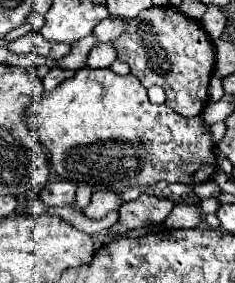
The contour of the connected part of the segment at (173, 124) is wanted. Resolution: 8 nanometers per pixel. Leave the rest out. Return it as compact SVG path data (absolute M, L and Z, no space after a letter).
M85 67L71 79L59 83L53 91L45 91L31 103L25 123L35 131L41 145L47 147L55 173L71 183L75 181L77 185L103 185L117 191L125 187L151 187L161 179L167 183L197 185L207 181L217 167L215 147L211 145L211 129L203 125L201 115L185 119L165 103L153 105L147 97L147 89L135 75L123 77L111 69Z

